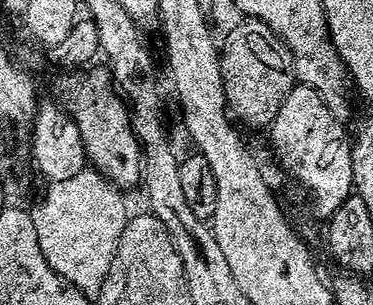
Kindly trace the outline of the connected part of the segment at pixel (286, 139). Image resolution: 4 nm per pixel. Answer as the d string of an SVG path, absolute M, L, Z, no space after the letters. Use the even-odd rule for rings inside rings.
M295 84L278 107L278 115L272 121L272 145L280 165L312 196L312 205L321 219L331 217L347 197L353 196L352 141L344 130L345 122L335 117L326 107L322 95L310 87Z

